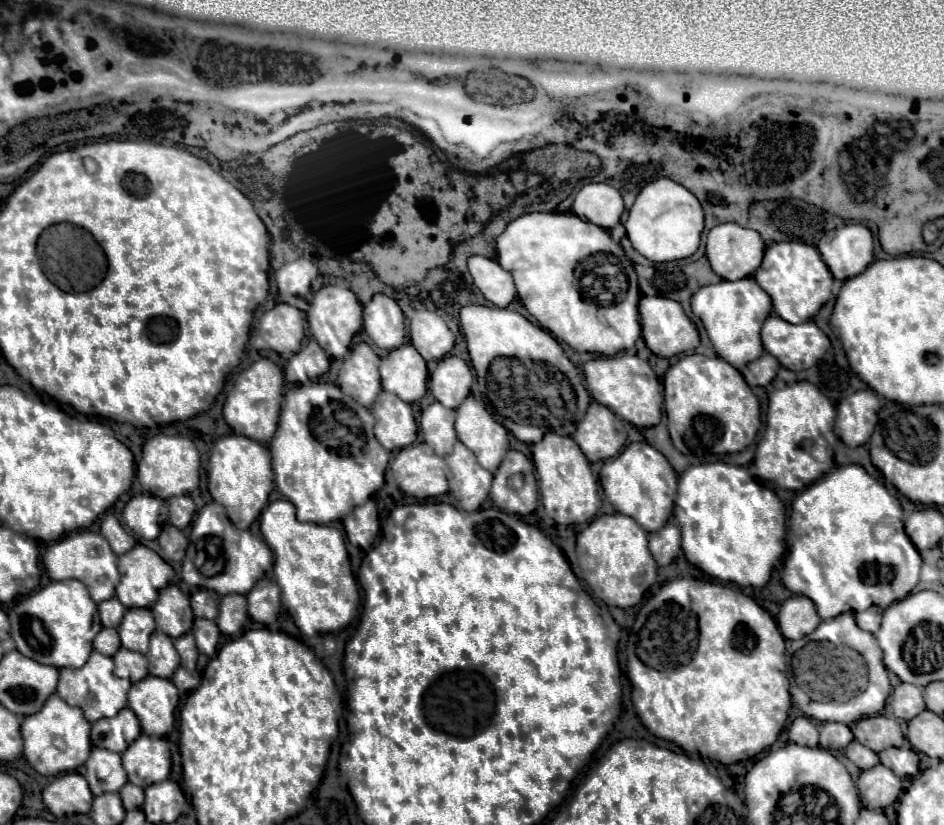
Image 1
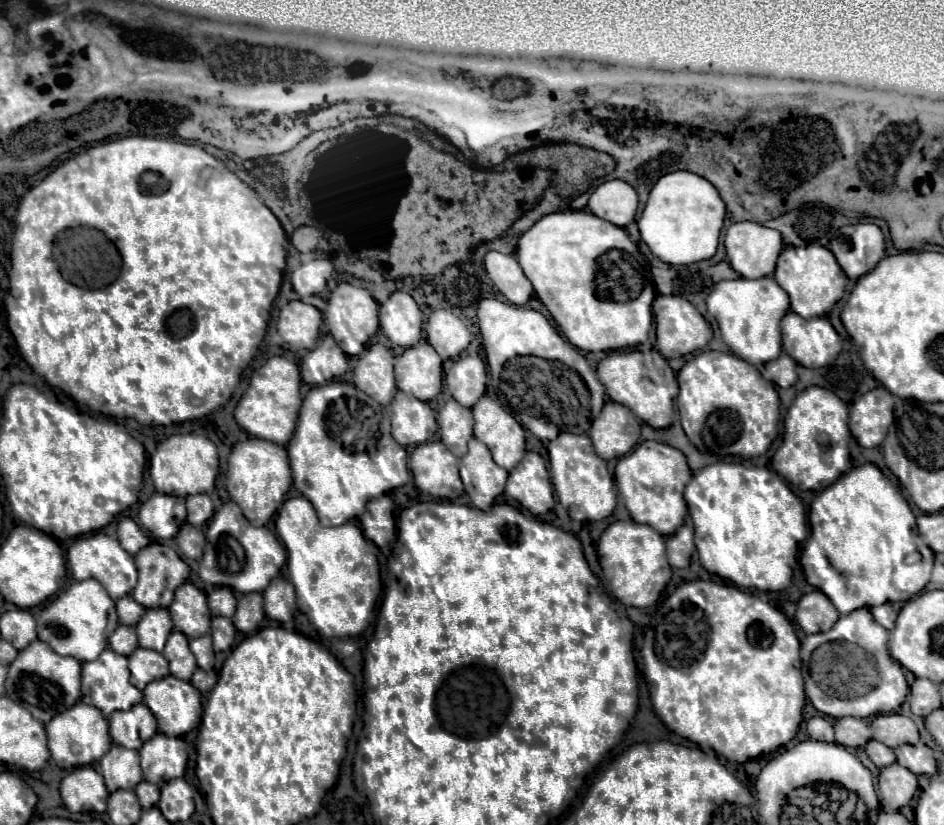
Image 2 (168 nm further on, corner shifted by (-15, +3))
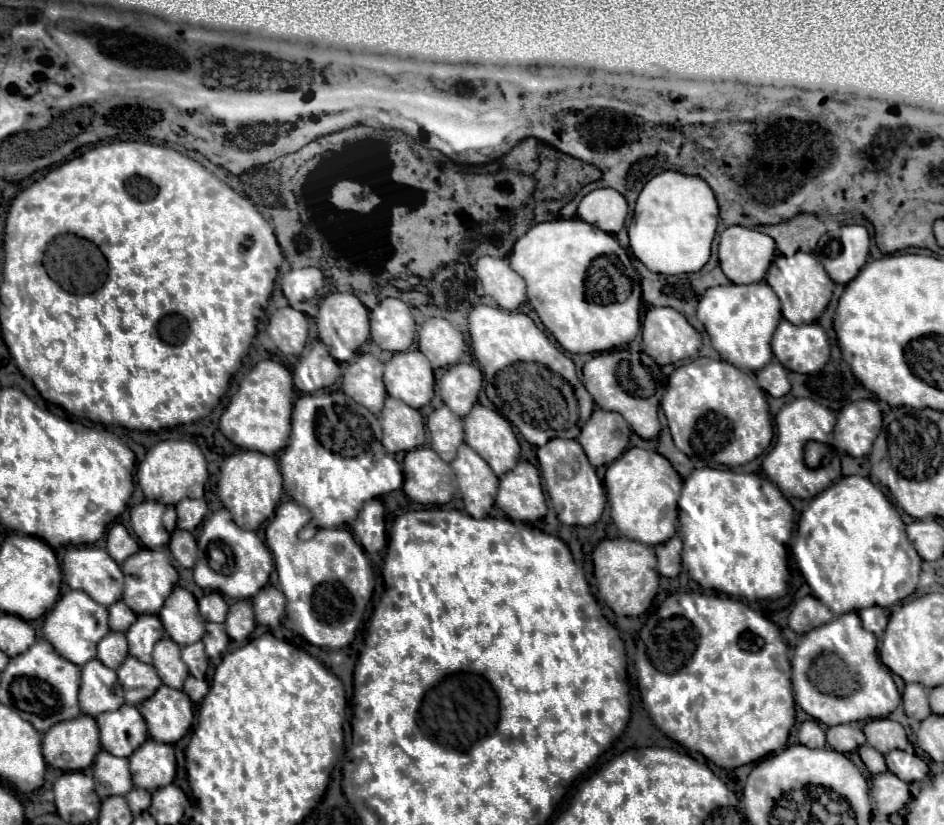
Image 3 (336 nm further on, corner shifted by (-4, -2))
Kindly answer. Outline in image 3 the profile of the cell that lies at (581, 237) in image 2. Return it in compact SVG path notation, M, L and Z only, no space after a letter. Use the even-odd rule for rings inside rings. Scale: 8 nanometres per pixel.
M556 219L538 223L524 237L520 237L512 249L510 265L526 281L530 305L536 309L538 317L556 337L562 349L570 353L600 353L612 347L622 347L634 341L640 331L640 281L636 273L630 275L626 281L634 281L632 293L624 293L624 273L620 271L620 265L616 265L610 257L624 259L624 271L632 265L628 251L618 245L614 235L604 233L602 229L596 229L596 225L588 225L580 219ZM586 279L594 281L596 295L586 291ZM594 297L626 299L614 301L610 305L588 303L594 301Z

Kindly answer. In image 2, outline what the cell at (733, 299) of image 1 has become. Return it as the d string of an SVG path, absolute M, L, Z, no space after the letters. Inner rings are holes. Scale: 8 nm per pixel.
M765 276L759 280L721 280L707 296L707 312L715 316L729 350L745 362L765 364L781 354L779 322L789 312L789 296L787 292L783 292L783 288L779 288L773 276Z

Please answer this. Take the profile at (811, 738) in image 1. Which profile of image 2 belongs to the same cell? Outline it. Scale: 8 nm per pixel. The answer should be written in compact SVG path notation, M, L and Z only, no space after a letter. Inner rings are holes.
M813 716L807 722L807 734L813 740L823 740L823 742L833 742L833 726L825 716Z

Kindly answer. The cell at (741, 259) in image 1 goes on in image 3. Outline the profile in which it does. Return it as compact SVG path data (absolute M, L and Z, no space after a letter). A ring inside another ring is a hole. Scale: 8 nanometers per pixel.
M728 227L720 235L720 245L718 245L720 267L722 267L724 275L736 285L750 285L750 283L764 281L768 265L774 261L774 255L776 255L774 239L764 235L764 233L760 233L760 231L756 231L756 229Z

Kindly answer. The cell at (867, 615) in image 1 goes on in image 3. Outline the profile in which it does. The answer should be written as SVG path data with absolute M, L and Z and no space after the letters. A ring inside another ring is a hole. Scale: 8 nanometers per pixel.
M868 607L868 609L862 609L858 615L862 619L862 625L868 631L872 631L876 637L884 635L884 629L886 629L888 617L890 617L888 609L884 609L884 607Z

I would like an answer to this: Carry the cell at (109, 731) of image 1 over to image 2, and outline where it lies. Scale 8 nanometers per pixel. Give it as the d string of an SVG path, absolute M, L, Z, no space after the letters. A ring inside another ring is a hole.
M135 704L127 712L113 712L109 716L109 734L113 744L139 750L145 740L157 732L157 720L145 704Z

